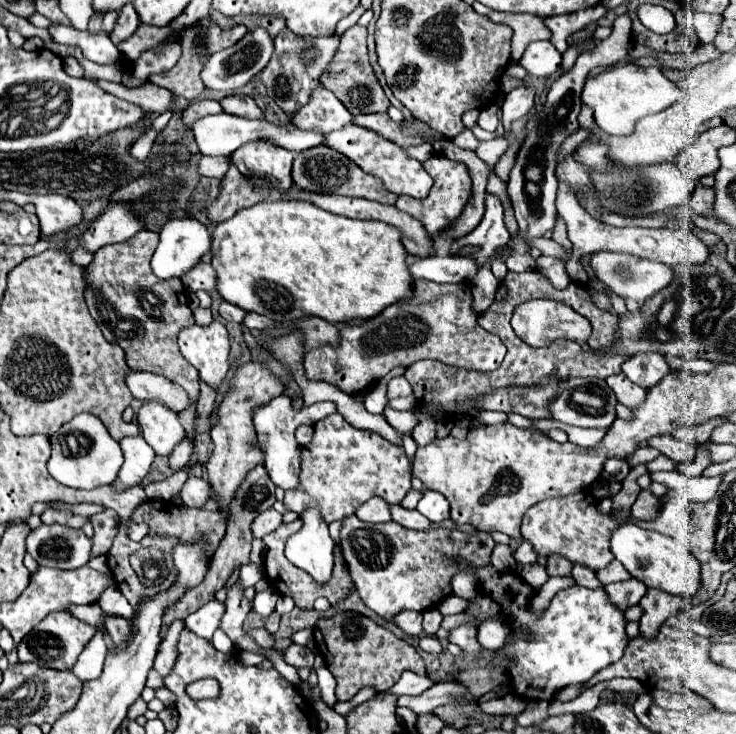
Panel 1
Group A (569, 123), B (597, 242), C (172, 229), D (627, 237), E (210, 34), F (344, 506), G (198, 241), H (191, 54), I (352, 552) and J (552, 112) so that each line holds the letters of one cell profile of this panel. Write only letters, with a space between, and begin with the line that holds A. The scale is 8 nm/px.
A J
B D
C G
E H
F
I

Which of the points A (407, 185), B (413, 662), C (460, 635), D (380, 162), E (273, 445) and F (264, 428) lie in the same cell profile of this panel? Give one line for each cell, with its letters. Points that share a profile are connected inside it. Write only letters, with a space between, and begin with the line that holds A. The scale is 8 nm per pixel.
A D
B
C
E F

